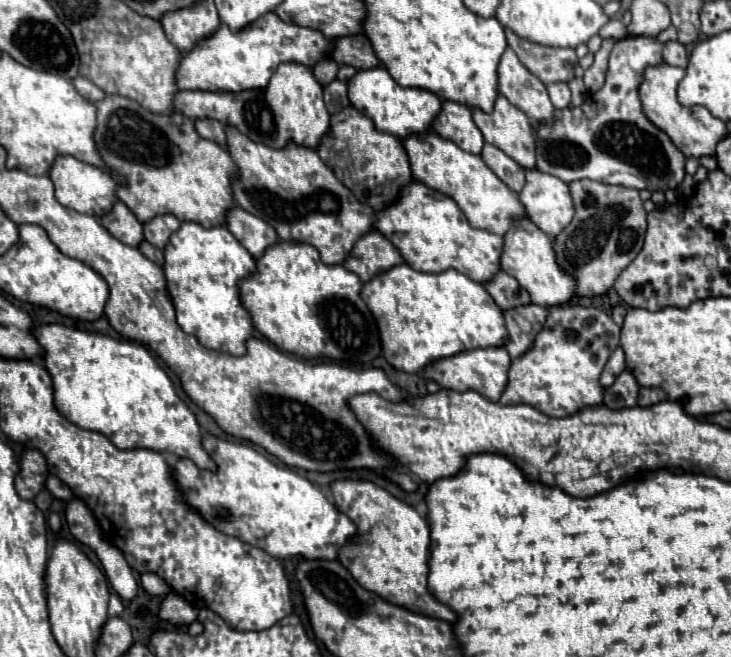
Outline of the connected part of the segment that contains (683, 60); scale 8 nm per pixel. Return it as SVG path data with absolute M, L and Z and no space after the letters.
M669 41L665 45L665 51L663 51L663 59L667 65L673 65L673 67L681 67L685 69L687 67L687 51L685 47L679 43L679 41Z

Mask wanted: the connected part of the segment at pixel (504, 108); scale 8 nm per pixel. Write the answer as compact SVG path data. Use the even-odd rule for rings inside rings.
M503 95L495 101L493 113L483 113L479 109L473 109L473 121L481 129L487 143L499 147L505 151L513 161L517 161L523 169L535 169L535 147L537 147L537 129L535 123L517 107L513 107Z

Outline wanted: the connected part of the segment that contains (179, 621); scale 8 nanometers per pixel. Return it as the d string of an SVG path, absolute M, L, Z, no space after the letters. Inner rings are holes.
M171 591L161 601L159 619L173 623L173 625L191 625L193 621L197 621L197 609L193 609L189 603L185 603L185 599L181 599L181 595Z

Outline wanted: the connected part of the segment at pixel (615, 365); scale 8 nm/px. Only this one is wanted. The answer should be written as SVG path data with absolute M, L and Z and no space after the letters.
M617 347L617 349L613 351L613 355L609 357L607 365L605 365L605 371L603 371L603 375L601 375L601 385L603 385L603 387L611 387L613 381L615 381L615 377L617 377L623 369L625 369L625 353L623 353L621 347Z

